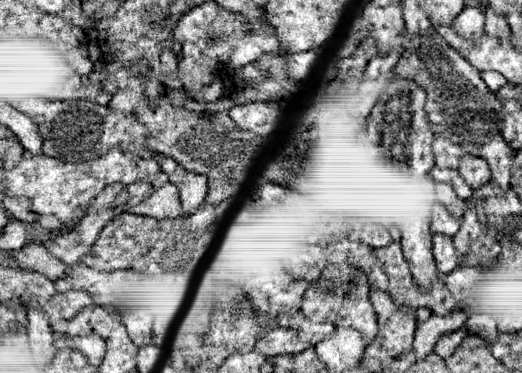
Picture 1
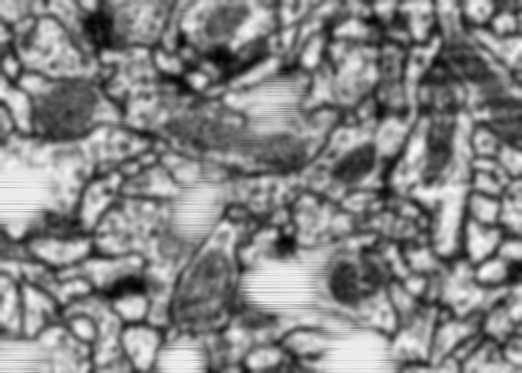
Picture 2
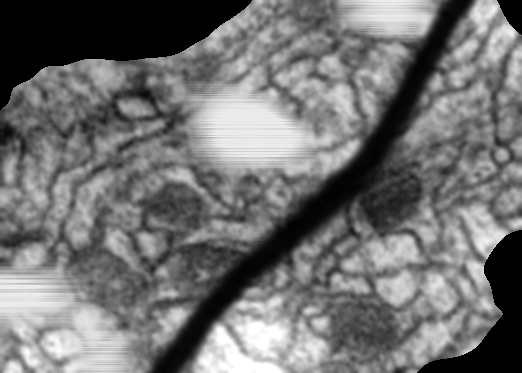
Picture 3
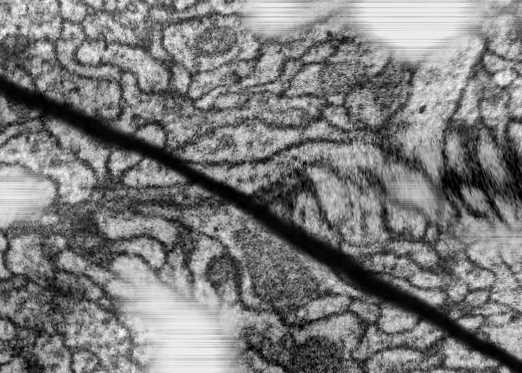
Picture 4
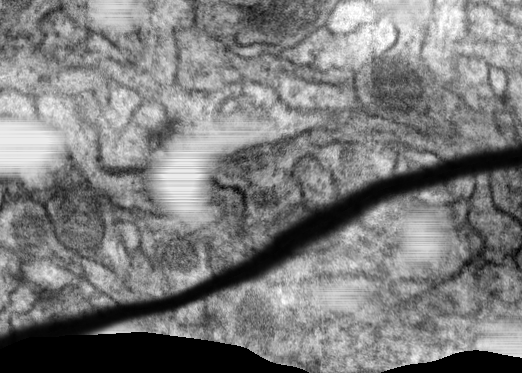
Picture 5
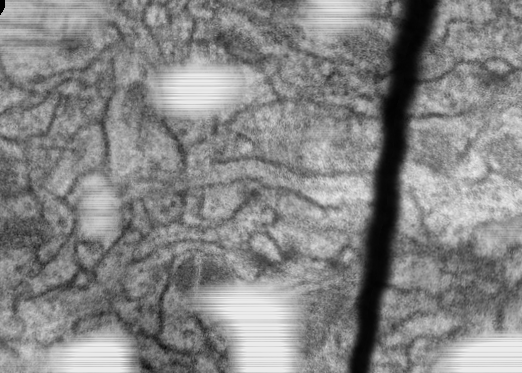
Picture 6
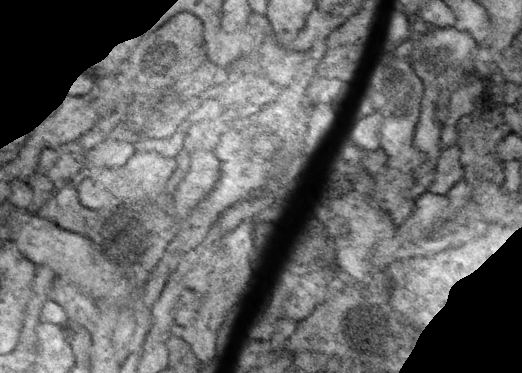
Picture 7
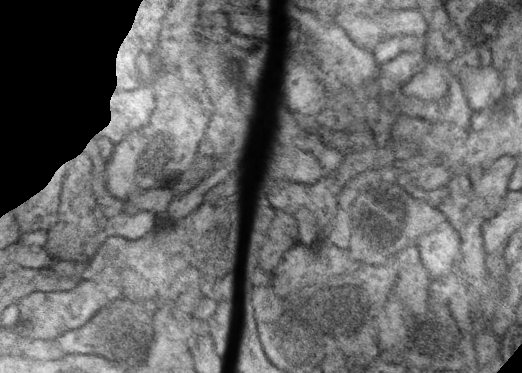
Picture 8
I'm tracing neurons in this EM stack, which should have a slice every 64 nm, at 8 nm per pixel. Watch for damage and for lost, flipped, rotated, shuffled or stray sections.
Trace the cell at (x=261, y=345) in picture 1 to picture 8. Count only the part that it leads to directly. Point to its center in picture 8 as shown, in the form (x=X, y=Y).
(x=412, y=291)

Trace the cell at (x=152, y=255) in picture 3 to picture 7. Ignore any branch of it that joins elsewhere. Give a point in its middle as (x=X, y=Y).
(x=365, y=137)

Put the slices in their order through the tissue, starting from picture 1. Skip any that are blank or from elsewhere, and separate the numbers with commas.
1, 2, 8, 6, 4, 7, 5, 3

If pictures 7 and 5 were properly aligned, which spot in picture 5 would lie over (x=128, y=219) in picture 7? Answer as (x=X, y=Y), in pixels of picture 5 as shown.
(x=382, y=74)

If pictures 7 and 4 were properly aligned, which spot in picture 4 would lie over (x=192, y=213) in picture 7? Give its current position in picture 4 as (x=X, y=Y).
(x=323, y=121)

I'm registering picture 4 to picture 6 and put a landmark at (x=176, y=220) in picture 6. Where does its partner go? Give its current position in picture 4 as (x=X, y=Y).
(x=388, y=250)

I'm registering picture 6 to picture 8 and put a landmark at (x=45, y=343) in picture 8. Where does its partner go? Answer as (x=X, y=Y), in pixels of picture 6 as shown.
(x=493, y=109)

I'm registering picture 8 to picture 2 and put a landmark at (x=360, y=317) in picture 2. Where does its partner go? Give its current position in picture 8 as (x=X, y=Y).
(x=414, y=237)

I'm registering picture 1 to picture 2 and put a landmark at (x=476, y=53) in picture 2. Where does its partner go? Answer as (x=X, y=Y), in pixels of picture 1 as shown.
(x=442, y=51)

